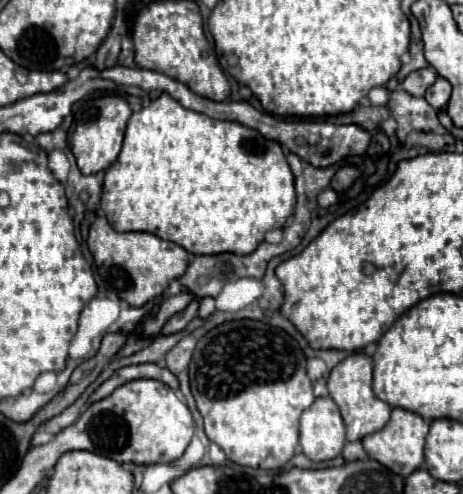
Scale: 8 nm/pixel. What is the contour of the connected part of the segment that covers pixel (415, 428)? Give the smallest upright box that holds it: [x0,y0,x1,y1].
[363,409,429,477]

